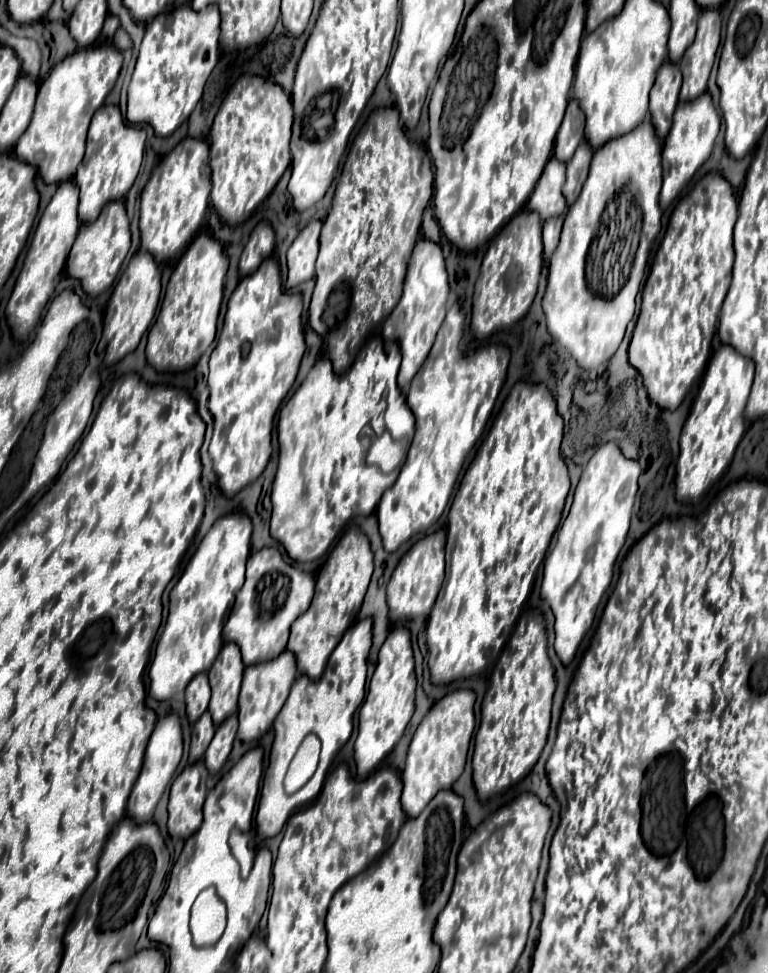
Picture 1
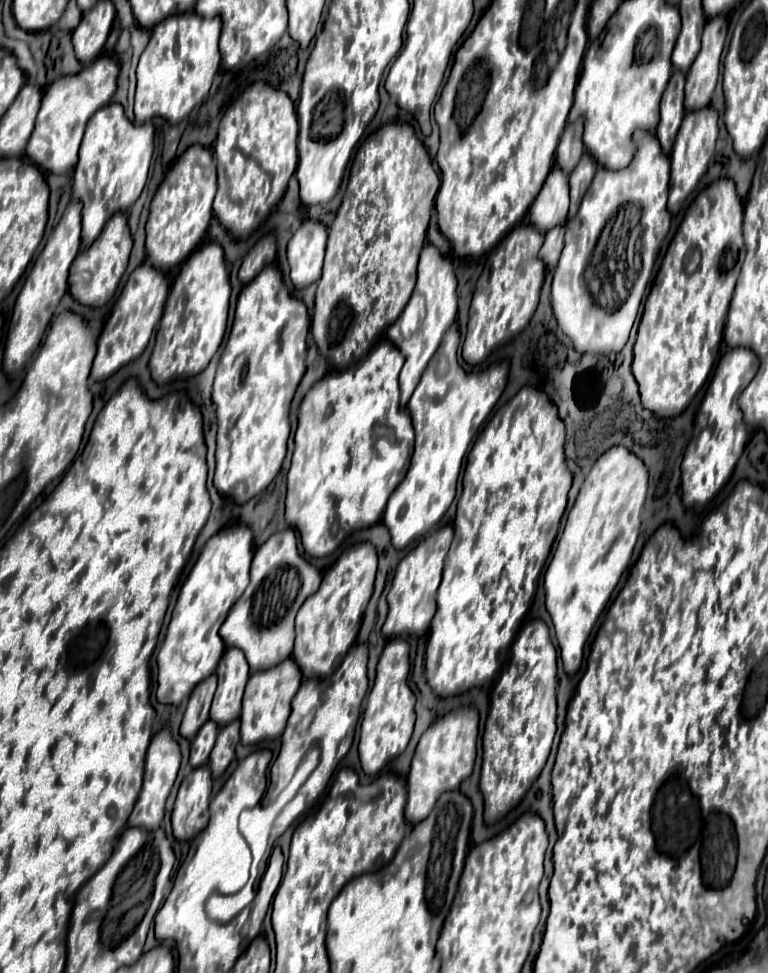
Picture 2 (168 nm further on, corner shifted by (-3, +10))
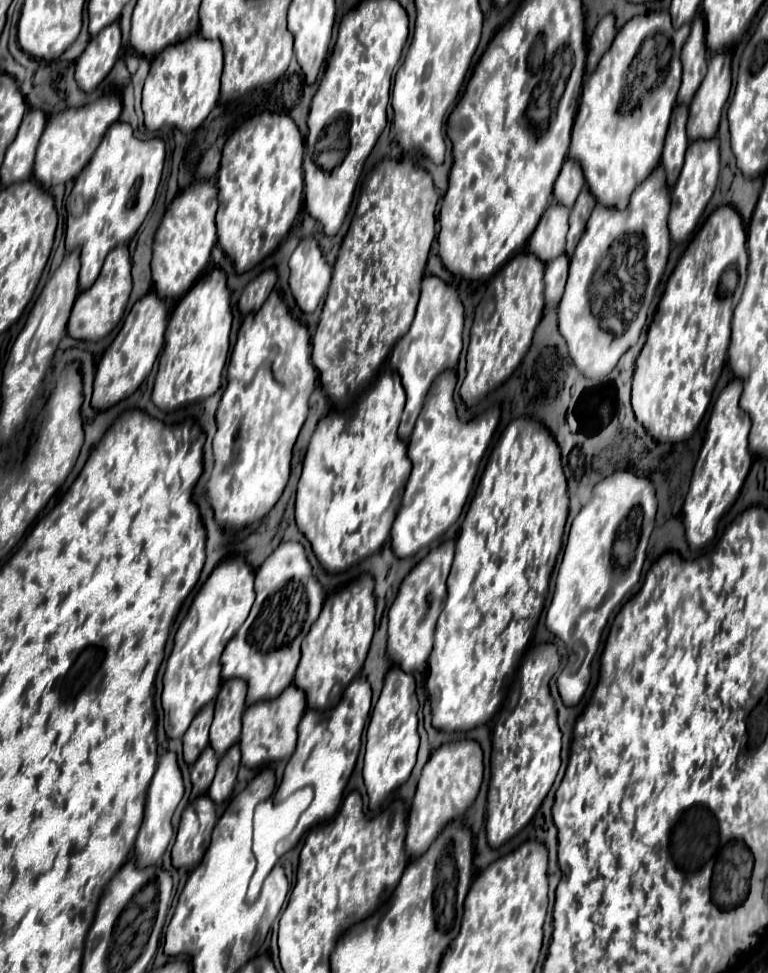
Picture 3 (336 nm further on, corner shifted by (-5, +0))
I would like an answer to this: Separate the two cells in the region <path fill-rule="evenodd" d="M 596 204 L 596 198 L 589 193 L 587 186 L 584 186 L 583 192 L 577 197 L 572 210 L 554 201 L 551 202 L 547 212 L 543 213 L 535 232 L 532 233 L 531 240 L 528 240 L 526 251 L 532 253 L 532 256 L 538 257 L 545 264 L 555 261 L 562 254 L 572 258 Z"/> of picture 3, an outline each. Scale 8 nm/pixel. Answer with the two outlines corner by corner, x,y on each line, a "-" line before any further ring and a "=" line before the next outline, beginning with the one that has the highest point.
584,186
583,192
577,197
576,203
569,213
569,231
565,244
565,254
569,258
574,256
574,250
576,250
578,242
586,230
587,221
596,204
596,198
589,193
587,186
=
551,202
528,240
526,251
545,264
565,254
570,211
564,205

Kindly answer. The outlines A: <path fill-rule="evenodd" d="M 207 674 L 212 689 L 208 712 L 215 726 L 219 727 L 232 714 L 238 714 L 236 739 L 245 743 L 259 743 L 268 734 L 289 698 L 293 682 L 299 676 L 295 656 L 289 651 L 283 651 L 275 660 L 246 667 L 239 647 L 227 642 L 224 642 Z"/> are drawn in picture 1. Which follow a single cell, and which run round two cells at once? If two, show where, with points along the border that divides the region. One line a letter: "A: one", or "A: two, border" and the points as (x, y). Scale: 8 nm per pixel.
A: two, border (246, 667), (242, 673), (237, 698), (238, 713)

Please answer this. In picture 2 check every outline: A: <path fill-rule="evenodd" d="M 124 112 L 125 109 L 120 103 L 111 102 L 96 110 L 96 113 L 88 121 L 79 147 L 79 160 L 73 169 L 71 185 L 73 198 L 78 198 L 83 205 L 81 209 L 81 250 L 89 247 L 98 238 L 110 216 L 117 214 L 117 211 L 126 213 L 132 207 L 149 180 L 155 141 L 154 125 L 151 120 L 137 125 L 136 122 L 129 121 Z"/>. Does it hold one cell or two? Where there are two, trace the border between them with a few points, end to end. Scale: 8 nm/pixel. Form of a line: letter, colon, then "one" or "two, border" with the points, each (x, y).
A: one

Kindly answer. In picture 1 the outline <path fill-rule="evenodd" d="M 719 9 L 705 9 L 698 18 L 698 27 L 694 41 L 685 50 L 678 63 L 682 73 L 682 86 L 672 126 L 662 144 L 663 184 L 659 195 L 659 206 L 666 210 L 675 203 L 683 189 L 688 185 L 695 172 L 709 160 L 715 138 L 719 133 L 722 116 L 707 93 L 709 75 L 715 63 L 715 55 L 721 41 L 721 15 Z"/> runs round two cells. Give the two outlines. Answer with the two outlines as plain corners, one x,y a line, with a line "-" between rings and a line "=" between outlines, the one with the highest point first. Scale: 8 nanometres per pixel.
719,9
702,10
695,39
678,63
682,73
682,86
678,97
680,103
698,99
707,92
707,80
721,41
722,23
719,13
=
706,92
698,99
677,104
671,129
662,144
663,184
659,195
661,210
666,210
677,201
695,172
710,158
722,121
721,113
711,98

